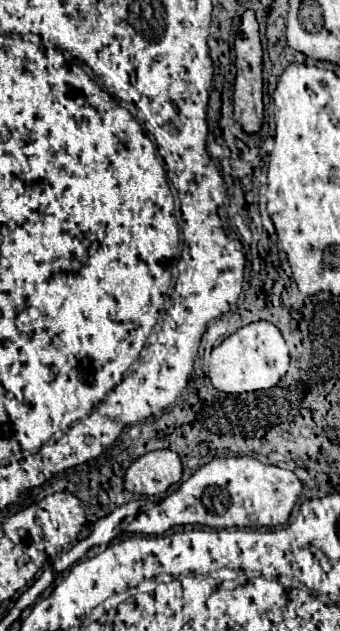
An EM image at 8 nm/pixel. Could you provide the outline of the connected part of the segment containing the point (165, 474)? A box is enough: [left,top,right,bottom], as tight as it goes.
[124,449,182,495]

